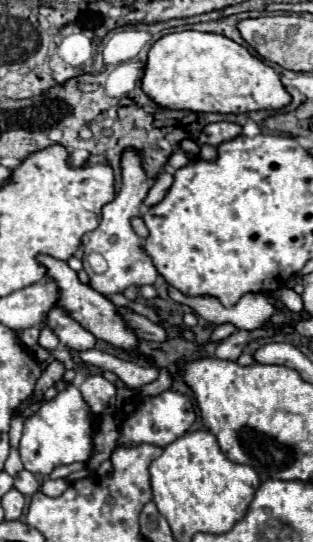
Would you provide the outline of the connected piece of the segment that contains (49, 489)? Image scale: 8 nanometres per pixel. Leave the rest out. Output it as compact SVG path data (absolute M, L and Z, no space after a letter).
M46 480L42 484L42 492L46 496L60 496L66 488L68 488L68 482L66 480Z

